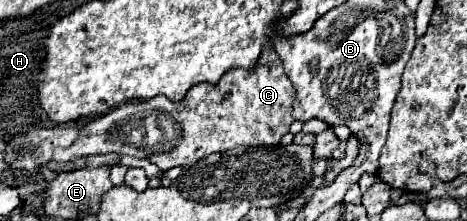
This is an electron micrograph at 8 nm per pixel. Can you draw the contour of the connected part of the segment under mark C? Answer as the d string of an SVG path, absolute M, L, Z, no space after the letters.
M266 45L256 69L234 69L216 85L194 85L180 103L154 97L114 107L106 115L86 123L76 143L66 149L56 149L54 161L66 163L86 155L122 153L148 159L160 169L190 169L210 153L240 145L278 145L290 129L294 99L296 89L284 73L280 57L272 45Z

